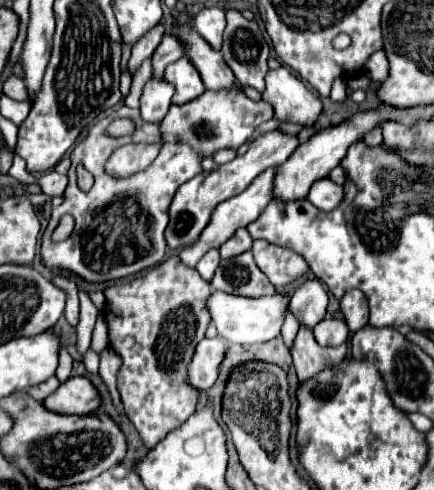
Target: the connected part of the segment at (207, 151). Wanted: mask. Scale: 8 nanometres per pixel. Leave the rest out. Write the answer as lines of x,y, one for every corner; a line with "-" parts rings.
226,89
226,91
204,91
200,97
184,103
184,105
170,105
166,117
160,123
160,133
164,141
184,141
192,145
204,157
212,157
220,149
238,149
246,139
254,133
254,129
270,121
274,117
274,109
266,101
252,101
240,89

